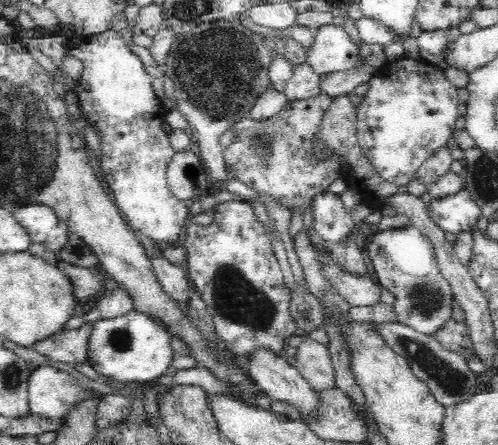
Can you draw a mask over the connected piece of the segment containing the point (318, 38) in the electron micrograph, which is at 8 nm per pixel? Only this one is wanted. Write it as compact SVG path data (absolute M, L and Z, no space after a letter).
M334 24L318 29L313 43L306 48L306 54L305 62L319 75L356 70L365 65L360 46L352 42L343 27Z

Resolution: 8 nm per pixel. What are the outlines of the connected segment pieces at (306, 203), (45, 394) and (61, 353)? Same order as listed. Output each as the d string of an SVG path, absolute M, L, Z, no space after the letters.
M320 93L313 97L305 98L304 100L290 100L284 105L284 108L280 112L277 112L274 116L267 118L266 120L256 120L254 117L248 115L247 117L241 118L237 120L232 126L230 126L230 132L234 134L234 142L229 146L223 148L223 157L225 160L225 167L227 168L228 172L232 172L232 176L234 179L240 180L240 182L244 182L251 188L254 188L256 191L260 192L260 194L264 194L264 196L268 196L268 198L272 198L276 204L280 204L282 208L286 208L288 212L292 213L293 220L294 214L304 214L311 208L314 196L321 194L328 190L328 187L334 180L338 180L338 178L345 175L345 167L342 166L342 162L337 158L337 156L332 156L330 160L324 160L324 162L318 162L318 164L313 163L313 156L311 156L311 152L309 152L309 148L311 147L311 140L313 134L317 131L317 126L320 124L322 117L326 110L328 110L328 106L331 103L331 96L327 94Z
M48 365L32 367L29 412L50 420L62 418L81 400L82 392L84 389L72 373Z
M82 325L77 330L63 329L36 342L31 348L54 362L73 365L88 358L87 346L90 332L92 332L92 325Z

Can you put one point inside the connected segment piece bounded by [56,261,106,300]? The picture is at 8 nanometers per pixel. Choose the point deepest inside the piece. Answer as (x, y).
(87, 282)

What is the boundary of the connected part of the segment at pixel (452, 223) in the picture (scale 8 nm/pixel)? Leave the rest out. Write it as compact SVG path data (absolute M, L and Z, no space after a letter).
M463 189L453 195L434 198L428 204L428 214L432 219L431 222L444 232L458 235L476 227L482 211L470 197L468 190Z

